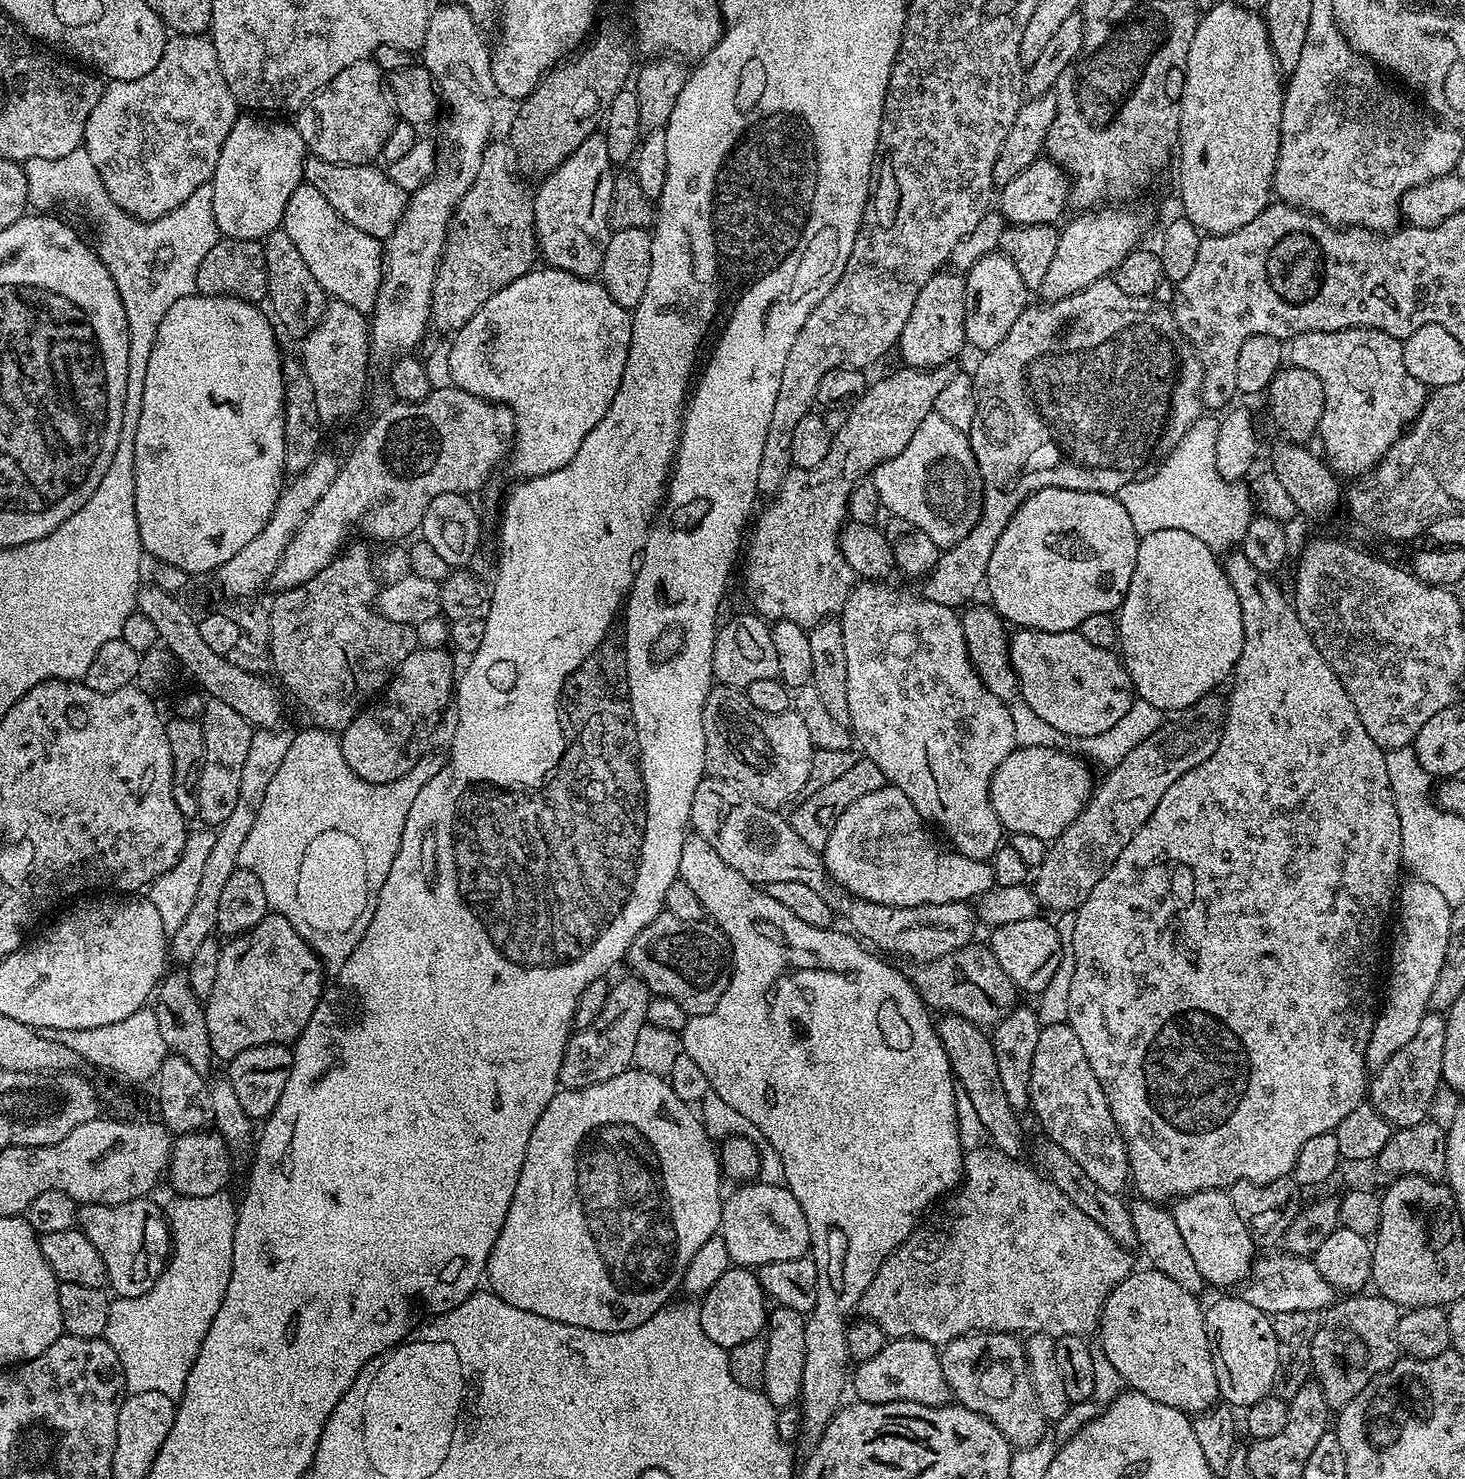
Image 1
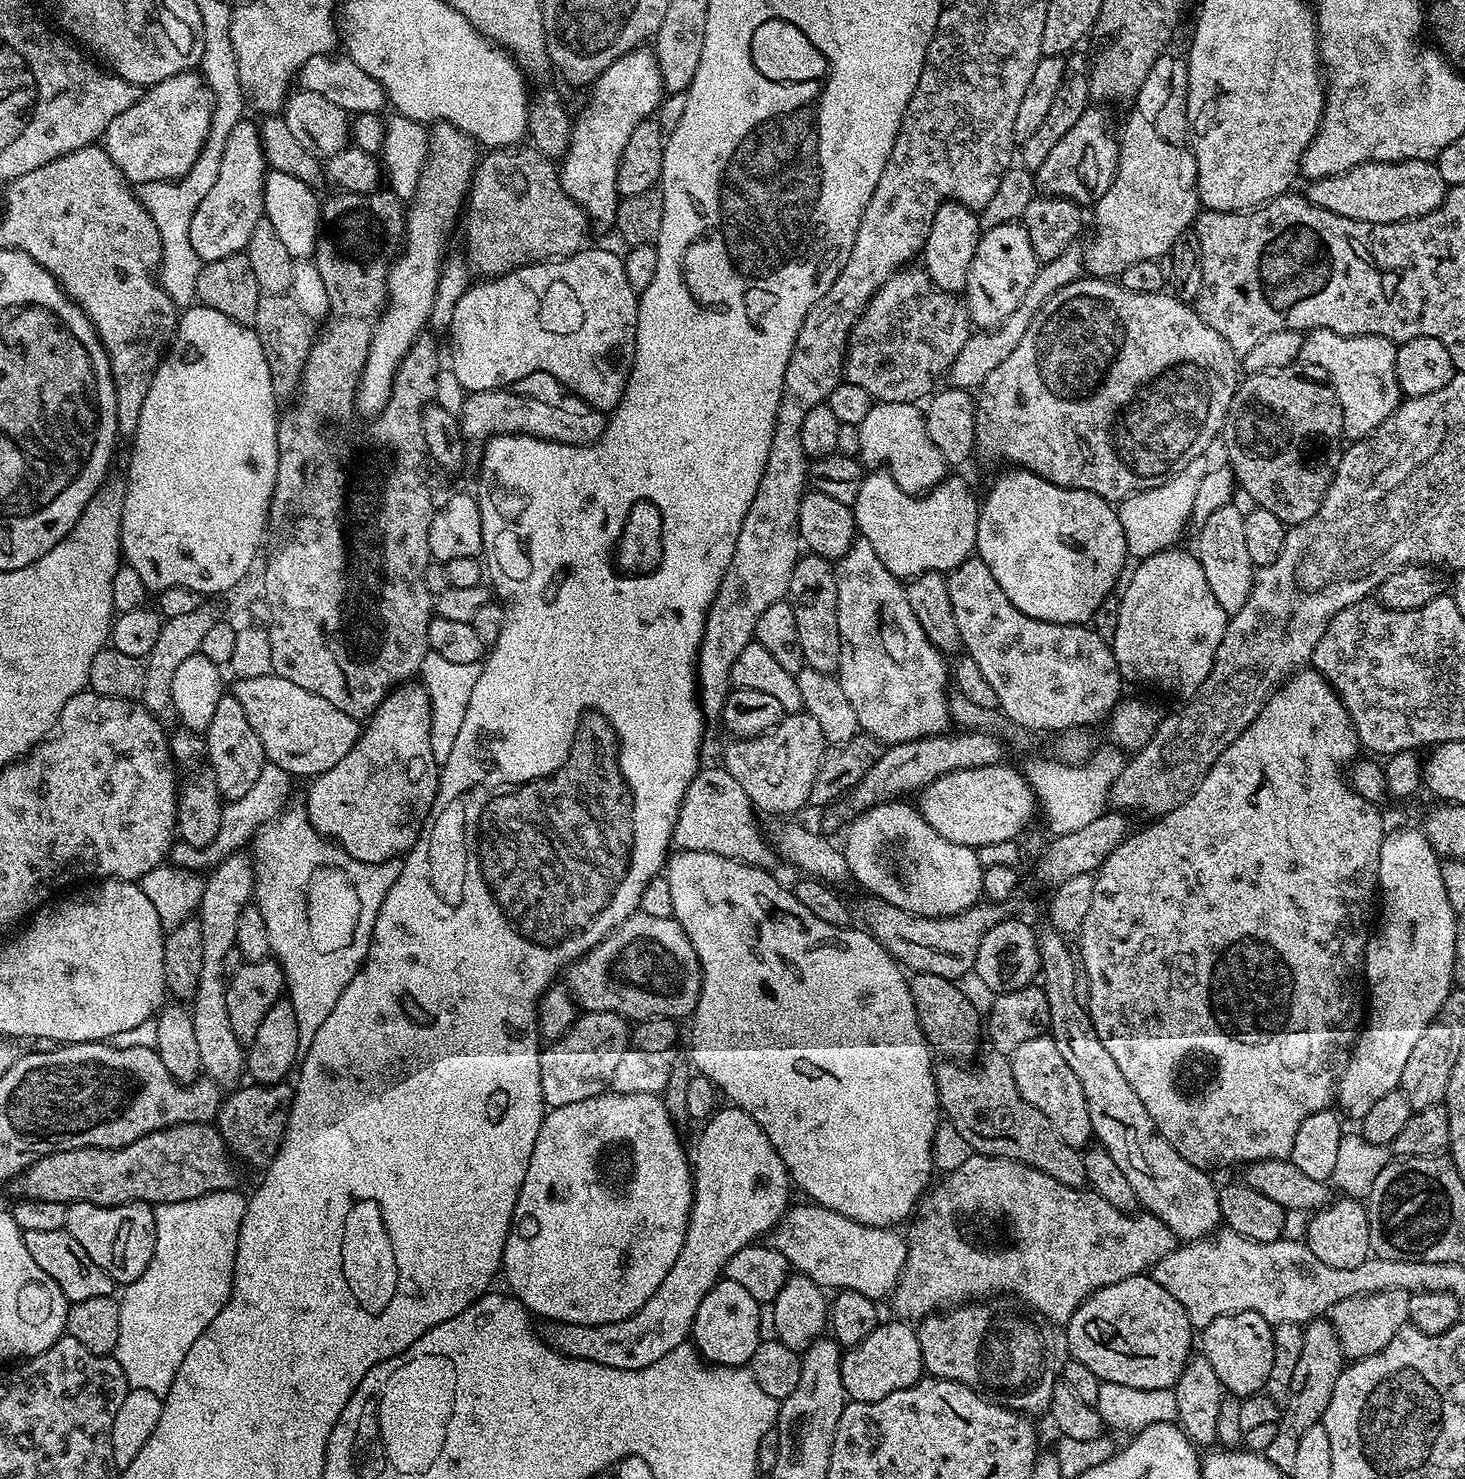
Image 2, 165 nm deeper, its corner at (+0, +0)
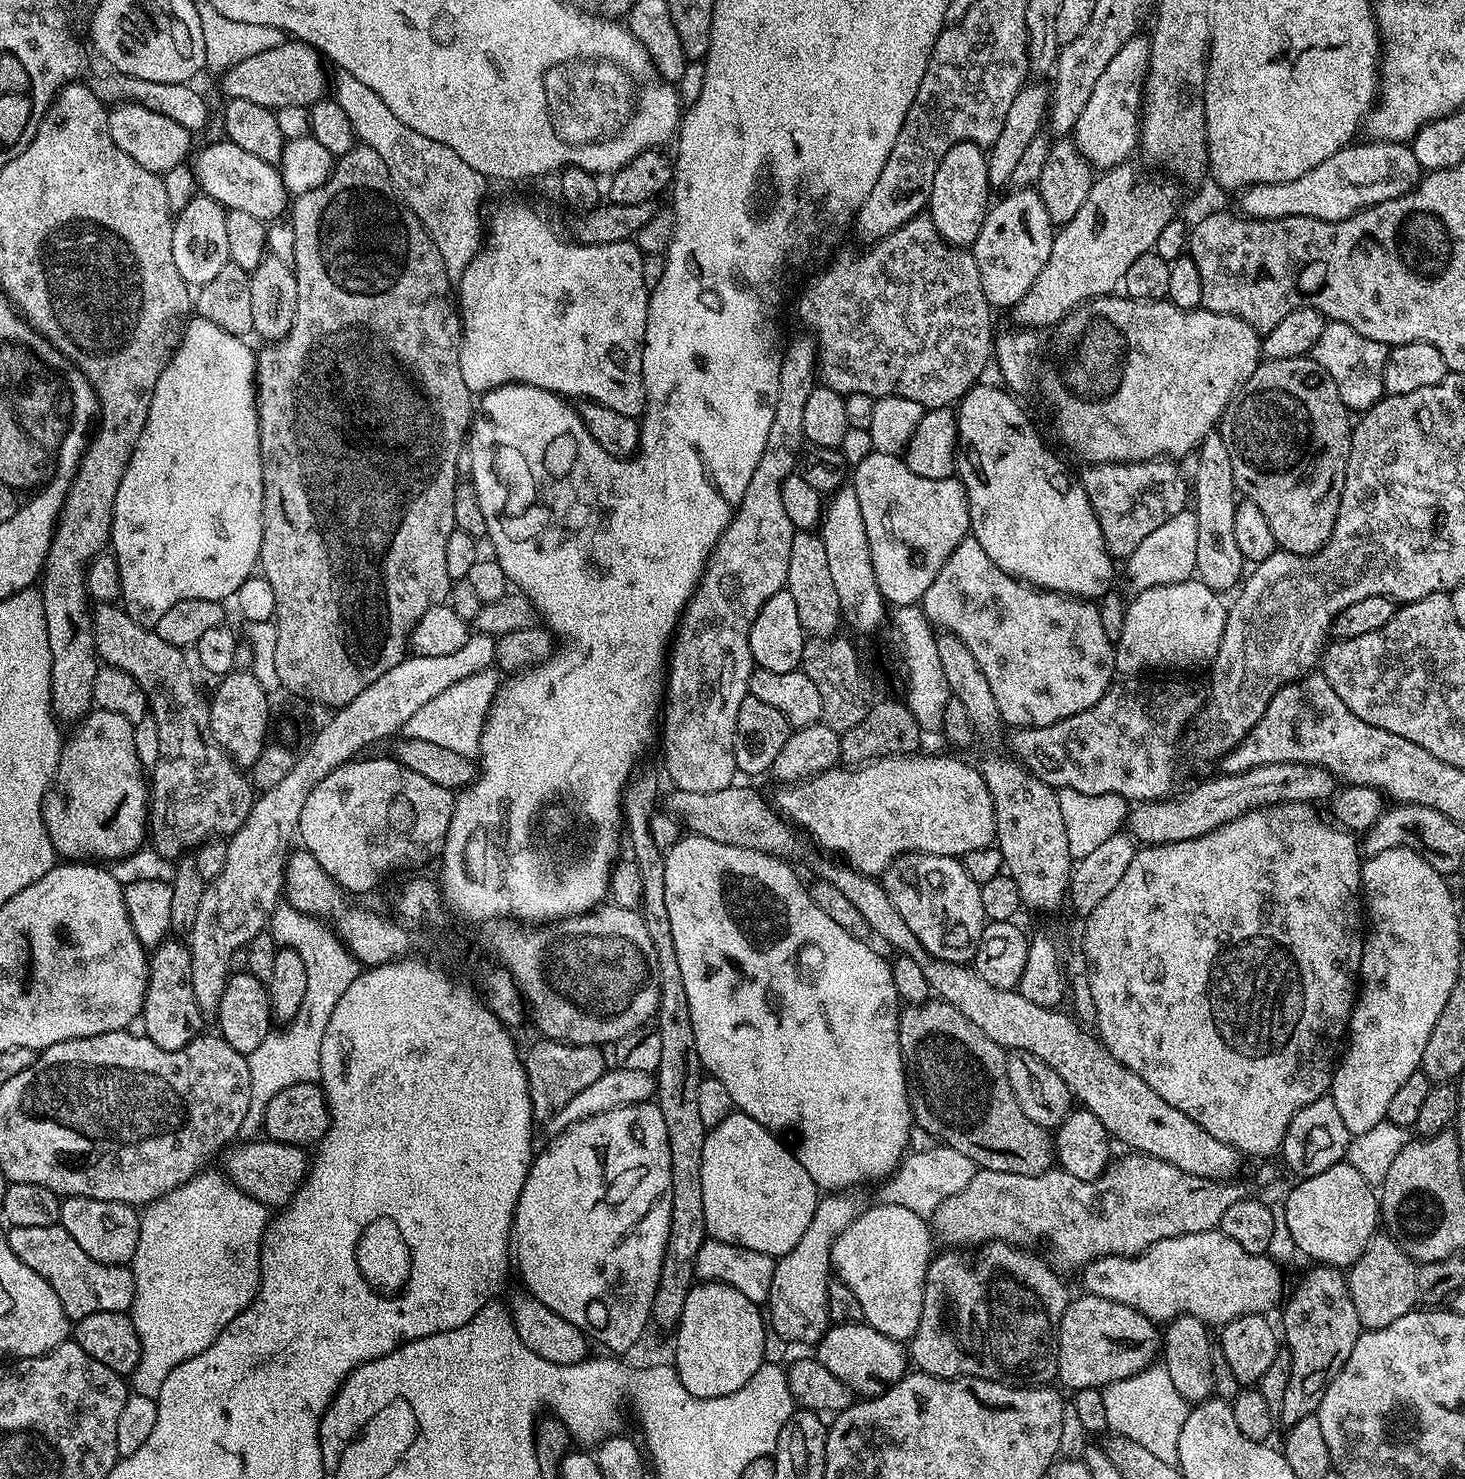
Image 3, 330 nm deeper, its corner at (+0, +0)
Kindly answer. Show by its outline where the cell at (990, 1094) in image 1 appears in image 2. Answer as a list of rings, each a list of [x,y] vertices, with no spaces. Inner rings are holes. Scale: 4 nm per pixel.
[[[922,972],[915,973],[908,981],[922,1034],[939,1055],[940,1052],[944,1055],[941,1057],[952,1062],[971,1061],[981,1051],[980,1040],[982,1044],[982,1012],[972,1005],[971,998],[960,986],[955,980]],[[972,1055],[974,1056],[971,1058]]]

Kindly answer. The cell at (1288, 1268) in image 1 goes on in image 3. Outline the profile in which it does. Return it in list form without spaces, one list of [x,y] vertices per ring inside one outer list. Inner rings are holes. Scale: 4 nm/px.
[[[1213,1230],[1210,1232],[1199,1232],[1198,1234],[1186,1234],[1178,1238],[1166,1238],[1162,1242],[1154,1242],[1154,1246],[1150,1246],[1146,1252],[1140,1253],[1139,1256],[1103,1256],[1097,1260],[1091,1260],[1090,1263],[1084,1265],[1082,1269],[1082,1275],[1084,1275],[1083,1291],[1089,1296],[1110,1298],[1111,1300],[1122,1302],[1126,1306],[1138,1310],[1142,1315],[1149,1316],[1154,1322],[1167,1322],[1183,1314],[1185,1316],[1198,1318],[1203,1324],[1209,1326],[1223,1326],[1239,1316],[1259,1316],[1261,1314],[1268,1314],[1268,1311],[1270,1311],[1276,1303],[1277,1307],[1277,1305],[1285,1299],[1286,1287],[1284,1288],[1284,1276],[1280,1273],[1280,1268],[1281,1265],[1273,1260],[1271,1256],[1267,1254],[1262,1256],[1250,1254],[1246,1250],[1242,1250],[1242,1246],[1238,1246],[1238,1242],[1234,1242],[1234,1238],[1230,1238],[1225,1232]]]

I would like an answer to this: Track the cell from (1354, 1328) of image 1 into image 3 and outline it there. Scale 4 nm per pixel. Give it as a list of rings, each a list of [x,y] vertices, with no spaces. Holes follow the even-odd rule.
[[[1377,1234],[1370,1238],[1366,1250],[1346,1272],[1350,1298],[1354,1298],[1354,1310],[1358,1310],[1361,1329],[1390,1326],[1390,1322],[1398,1322],[1398,1318],[1417,1307],[1417,1267],[1417,1261],[1401,1250],[1393,1236]]]

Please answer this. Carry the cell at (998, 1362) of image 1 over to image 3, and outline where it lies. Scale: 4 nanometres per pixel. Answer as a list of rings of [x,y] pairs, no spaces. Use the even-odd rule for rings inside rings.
[[[993,1240],[977,1251],[980,1253],[973,1264],[960,1250],[933,1255],[926,1270],[922,1318],[910,1341],[910,1360],[919,1371],[927,1376],[943,1376],[945,1380],[976,1376],[980,1380],[1015,1382],[1020,1386],[1048,1386],[1057,1379],[1056,1337],[1070,1293],[1056,1277],[1053,1265],[1028,1251],[1032,1250]]]

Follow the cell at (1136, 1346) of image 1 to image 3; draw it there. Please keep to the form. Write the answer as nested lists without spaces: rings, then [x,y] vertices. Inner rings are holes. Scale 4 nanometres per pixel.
[[[1080,1294],[1080,1297],[1069,1299],[1066,1310],[1060,1319],[1060,1330],[1056,1337],[1056,1353],[1058,1354],[1059,1383],[1064,1383],[1068,1390],[1078,1388],[1099,1388],[1118,1382],[1122,1378],[1130,1378],[1142,1369],[1149,1368],[1161,1355],[1162,1332],[1149,1316],[1110,1298],[1098,1298]]]

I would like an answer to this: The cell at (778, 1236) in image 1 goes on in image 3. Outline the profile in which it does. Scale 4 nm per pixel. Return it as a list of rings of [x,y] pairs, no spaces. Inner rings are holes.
[[[872,1204],[833,1242],[831,1267],[835,1275],[843,1284],[850,1286],[850,1290],[854,1290],[854,1295],[862,1305],[863,1323],[886,1334],[890,1340],[911,1341],[912,1335],[918,1330],[918,1322],[922,1318],[926,1270],[934,1255],[932,1240],[934,1244],[930,1224],[925,1217],[901,1206]]]

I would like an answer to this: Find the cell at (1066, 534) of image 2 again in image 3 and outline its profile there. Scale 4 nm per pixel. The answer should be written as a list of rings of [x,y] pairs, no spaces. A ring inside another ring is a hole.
[[[984,383],[971,388],[955,409],[960,439],[956,472],[968,495],[970,535],[986,554],[990,554],[990,562],[1015,580],[1023,580],[1046,592],[1062,592],[1073,598],[1095,601],[1113,587],[1114,558],[1108,552],[1084,488],[1075,475],[1071,476],[1064,469],[1063,462],[1050,449],[1044,448],[1039,430],[1016,401],[1019,399],[1003,387]]]

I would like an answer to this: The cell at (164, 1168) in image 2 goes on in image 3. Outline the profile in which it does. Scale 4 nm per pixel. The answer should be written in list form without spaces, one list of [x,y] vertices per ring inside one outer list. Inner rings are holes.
[[[252,1138],[248,1144],[240,1145],[234,1152],[229,1151],[226,1175],[236,1187],[250,1198],[272,1210],[279,1210],[291,1202],[294,1194],[304,1183],[310,1167],[310,1156],[299,1144],[283,1144],[267,1138]]]

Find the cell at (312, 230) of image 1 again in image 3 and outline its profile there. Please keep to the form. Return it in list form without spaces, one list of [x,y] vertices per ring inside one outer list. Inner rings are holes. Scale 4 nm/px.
[[[220,138],[217,144],[208,144],[200,153],[197,151],[196,168],[194,175],[199,191],[212,200],[216,200],[226,210],[243,210],[246,214],[254,214],[254,218],[265,222],[276,222],[280,216],[289,211],[290,193],[287,186],[283,184],[280,170],[277,165],[268,164],[262,158],[254,158],[254,154],[246,154],[242,146],[234,146],[226,138]]]

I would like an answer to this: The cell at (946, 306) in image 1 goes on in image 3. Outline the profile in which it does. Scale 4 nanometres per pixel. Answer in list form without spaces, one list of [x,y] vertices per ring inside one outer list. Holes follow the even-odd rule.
[[[958,142],[946,150],[938,170],[934,170],[934,186],[928,195],[930,218],[938,234],[946,243],[957,246],[975,244],[982,230],[984,215],[990,207],[990,185],[988,182],[988,158],[979,144]]]

